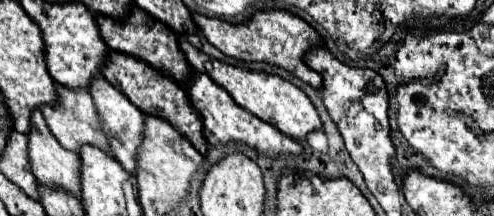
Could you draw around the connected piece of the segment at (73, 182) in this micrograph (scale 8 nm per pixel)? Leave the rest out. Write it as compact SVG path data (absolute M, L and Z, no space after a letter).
M36 108L30 116L32 128L28 132L28 160L32 174L46 186L62 186L80 198L80 158L58 144L46 126L42 112Z

